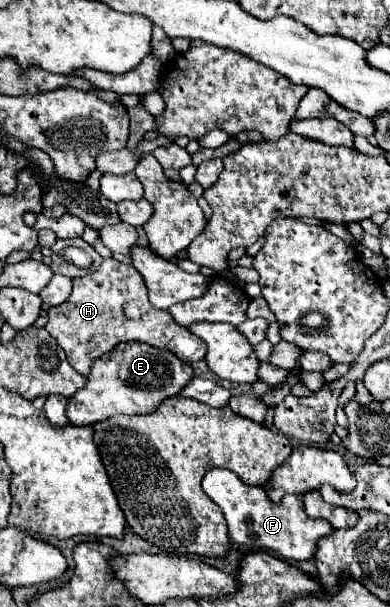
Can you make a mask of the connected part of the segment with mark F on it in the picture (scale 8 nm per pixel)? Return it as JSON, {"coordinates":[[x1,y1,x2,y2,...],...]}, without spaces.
{"coordinates":[[212,468,206,472,202,490,222,508,228,522,228,534,234,544,242,544,246,548,262,548,274,552,282,560,312,560,318,550,318,542,330,536,334,530,328,520,312,520,304,512,304,504,298,496,286,496,280,504,272,504,262,486,250,486,230,470]]}

